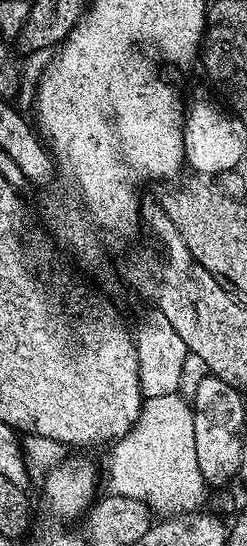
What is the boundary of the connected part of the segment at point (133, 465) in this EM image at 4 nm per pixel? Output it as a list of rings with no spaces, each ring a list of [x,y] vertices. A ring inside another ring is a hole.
[[[182,393],[165,394],[164,397],[146,397],[142,400],[142,413],[138,424],[123,439],[117,440],[109,448],[110,460],[106,463],[106,471],[110,474],[111,495],[127,495],[140,499],[149,505],[159,516],[173,517],[185,515],[199,510],[198,507],[206,499],[208,484],[201,475],[196,457],[195,426],[193,424],[194,409],[191,400]]]

